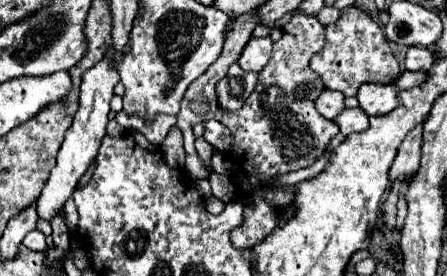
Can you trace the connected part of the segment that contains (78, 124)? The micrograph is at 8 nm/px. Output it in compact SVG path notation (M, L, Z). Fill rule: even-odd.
M109 47L105 57L95 63L89 71L85 71L83 81L81 81L81 93L79 93L79 111L73 119L71 129L65 135L65 141L59 149L57 155L57 165L51 171L49 181L43 187L41 197L37 199L37 213L41 219L51 219L57 211L61 211L61 207L65 205L65 201L69 199L69 195L73 193L77 181L83 177L83 173L89 169L91 161L95 159L103 137L107 135L107 123L109 123L109 103L111 97L115 93L115 85L121 81L119 77L119 59L115 61L115 49Z

